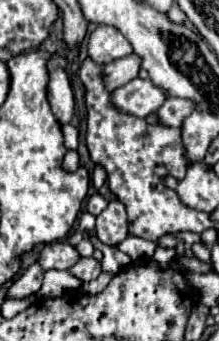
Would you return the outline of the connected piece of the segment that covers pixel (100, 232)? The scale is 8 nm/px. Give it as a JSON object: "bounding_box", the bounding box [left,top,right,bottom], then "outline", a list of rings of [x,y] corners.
{"bounding_box":[95,200,127,246],"outline":[[[111,200],[109,206],[97,216],[95,234],[103,244],[115,246],[127,238],[127,212],[119,200]]]}

